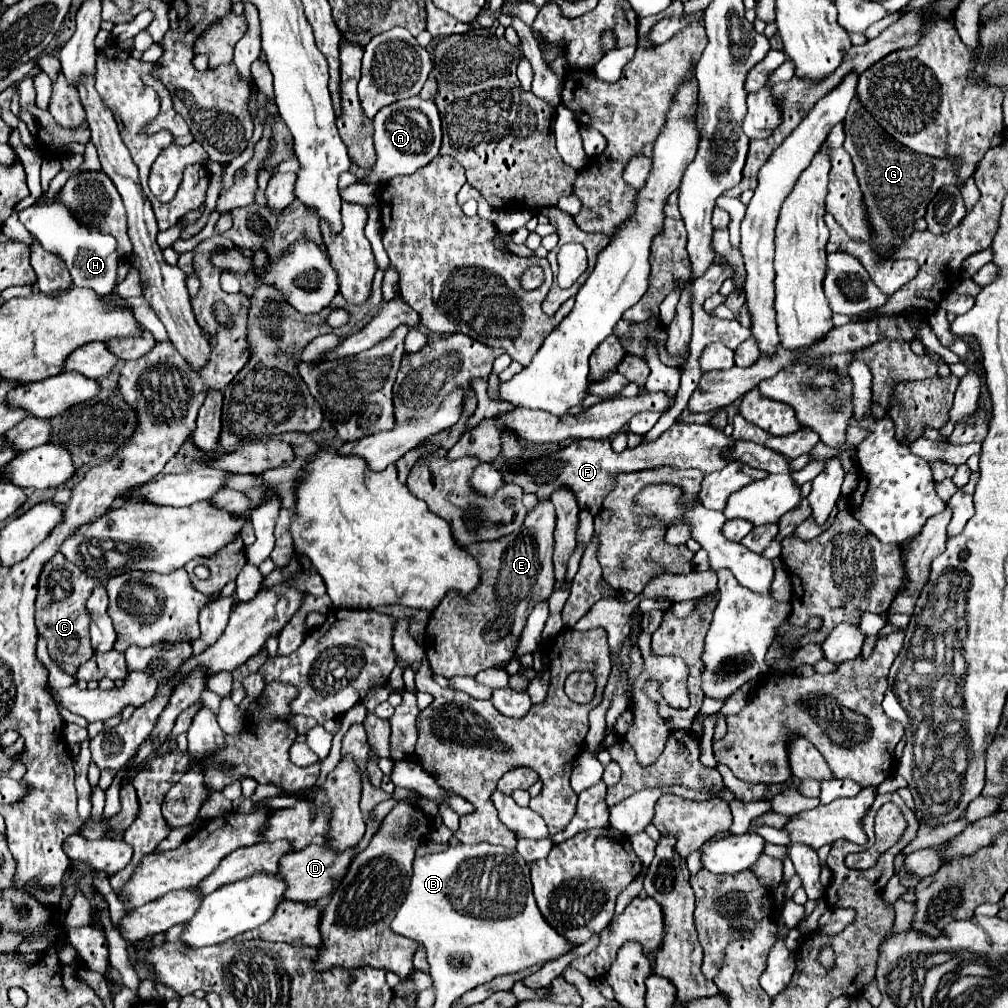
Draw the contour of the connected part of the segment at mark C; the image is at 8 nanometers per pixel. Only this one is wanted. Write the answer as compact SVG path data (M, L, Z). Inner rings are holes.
M54 554L52 560L42 566L36 596L36 630L40 636L44 636L48 654L54 662L80 666L94 654L88 636L90 616L84 604L90 598L92 590L98 588L100 584L102 584L100 578L88 576L78 566L64 560L64 556L60 554Z

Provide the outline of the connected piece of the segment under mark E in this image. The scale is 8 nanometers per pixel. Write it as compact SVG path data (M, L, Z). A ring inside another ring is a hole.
M550 500L538 502L524 520L524 530L492 542L478 542L470 546L470 556L482 566L482 580L470 596L450 592L426 624L426 658L438 676L476 676L478 672L510 660L516 652L520 634L534 604L544 602L554 592L554 504Z

